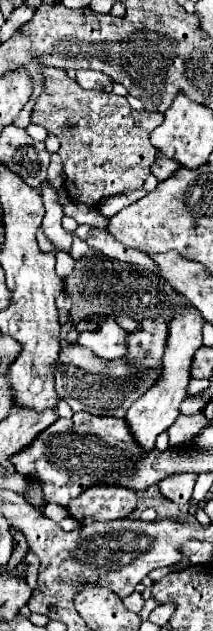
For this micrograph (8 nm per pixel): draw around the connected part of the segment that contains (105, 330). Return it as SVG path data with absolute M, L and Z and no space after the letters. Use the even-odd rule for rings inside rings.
M105 318L99 322L95 332L79 334L77 344L91 348L99 358L117 360L125 356L127 332L115 322L115 318Z

